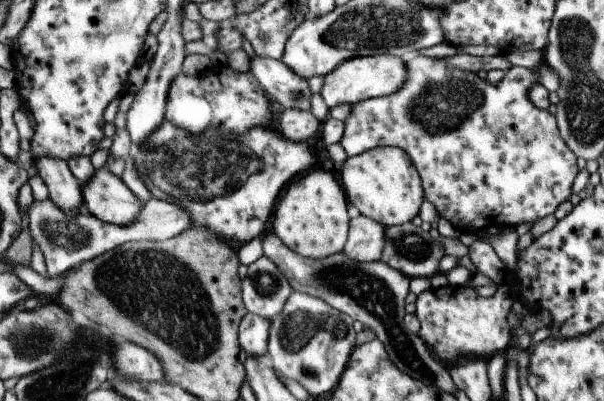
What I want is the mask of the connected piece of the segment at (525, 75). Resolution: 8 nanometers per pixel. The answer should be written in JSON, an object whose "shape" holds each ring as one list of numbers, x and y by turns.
{"shape":[[420,53,418,57,407,62,407,82,402,89,392,95,361,101,352,106,350,115,345,120,345,134,340,144,349,157,362,155,377,147,402,148,411,156,411,160,422,176,424,199,434,206,438,217,449,221,460,234,482,229,498,231,502,228,516,228,519,224,527,222,536,222,536,220,553,214,560,203,569,200,571,186,578,173,576,158,560,138,554,116,548,114,547,111,536,109,530,103,529,91,539,83,537,79,537,72,534,69,511,66,497,84,489,84,486,80,480,80,476,73,462,71,449,65,445,59,426,57]]}

